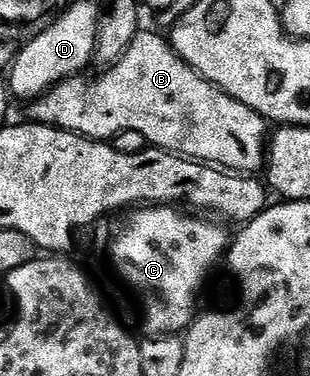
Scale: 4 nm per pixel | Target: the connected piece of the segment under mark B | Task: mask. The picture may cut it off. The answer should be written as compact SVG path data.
M141 30L127 54L111 68L101 71L97 80L87 80L87 75L81 74L56 84L45 96L39 96L27 105L27 119L105 142L111 141L119 132L138 130L138 134L148 139L149 145L163 148L165 152L175 152L177 156L187 156L189 160L199 160L237 174L259 173L259 168L261 171L265 167L266 145L270 140L270 128L264 117L196 73L174 51L171 43L156 32Z

